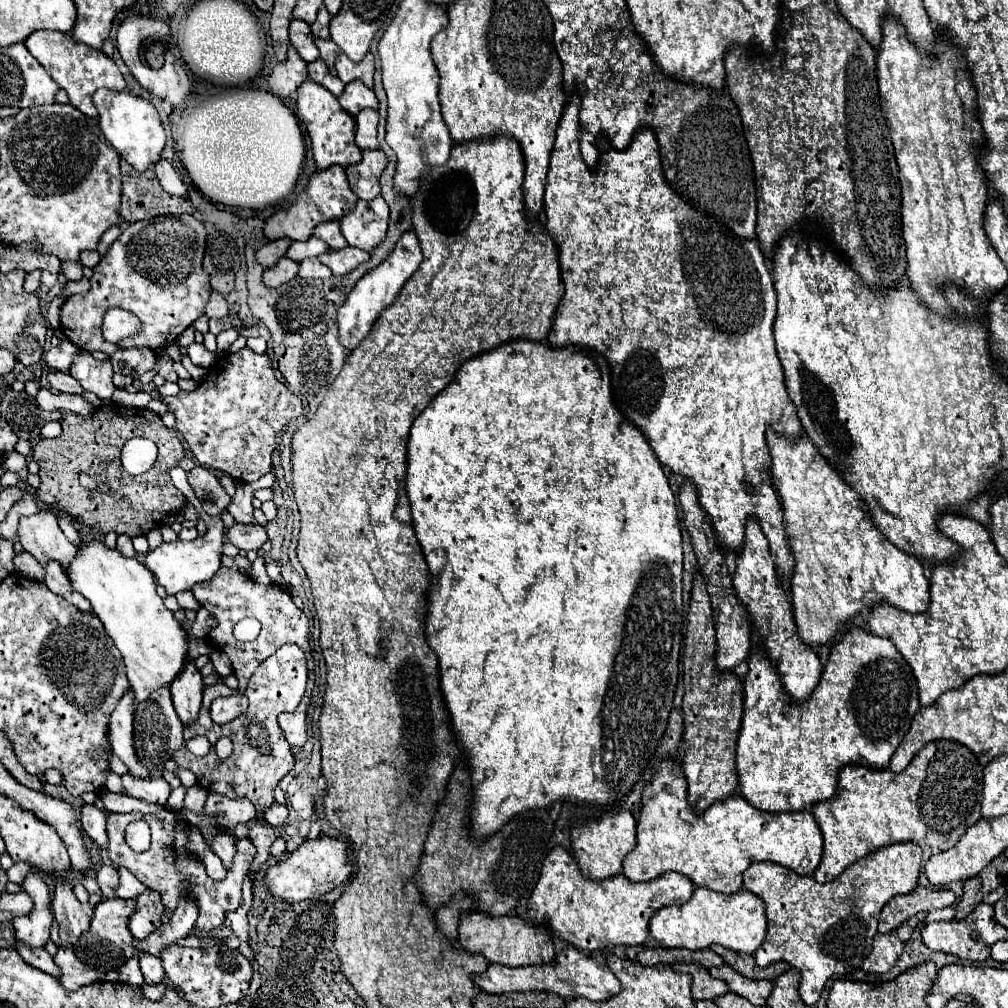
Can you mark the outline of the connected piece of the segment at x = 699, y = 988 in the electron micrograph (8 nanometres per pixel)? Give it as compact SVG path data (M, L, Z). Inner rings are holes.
M675 963L673 971L677 973L689 973L693 977L691 993L695 1001L701 999L713 999L715 995L721 997L727 993L727 985L721 979L713 979L707 969L701 969L699 965L689 965L689 963Z

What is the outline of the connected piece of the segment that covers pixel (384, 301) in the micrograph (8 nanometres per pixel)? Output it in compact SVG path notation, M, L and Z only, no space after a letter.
M413 231L405 233L405 237L401 237L401 241L395 245L391 257L381 263L379 269L371 269L365 277L361 277L361 281L357 281L357 285L353 287L353 291L349 293L345 305L339 309L337 313L337 323L339 323L339 343L343 345L345 353L349 355L373 329L375 321L379 319L381 311L389 305L393 305L393 301L397 299L399 291L403 289L405 281L419 269L421 265L421 247L419 247L419 239Z

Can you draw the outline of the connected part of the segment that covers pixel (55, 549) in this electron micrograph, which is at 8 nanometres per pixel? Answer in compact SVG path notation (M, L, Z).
M39 511L31 517L19 519L19 541L27 553L31 553L41 565L49 559L69 565L77 547L67 541L63 531L57 525L53 511Z

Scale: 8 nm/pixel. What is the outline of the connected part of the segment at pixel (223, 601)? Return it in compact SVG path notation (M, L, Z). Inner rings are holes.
M221 567L217 571L217 575L213 577L213 581L203 581L201 585L193 585L191 593L211 613L211 617L217 621L217 627L211 631L209 637L211 637L213 645L231 659L233 675L239 681L239 693L237 695L219 697L211 703L211 717L213 717L215 723L227 723L227 721L231 721L231 717L241 715L245 711L245 689L247 689L249 677L255 673L259 663L263 663L269 655L275 653L275 649L279 649L287 643L295 643L303 651L309 651L309 669L311 669L309 673L315 671L315 663L313 663L313 655L311 655L311 647L309 647L309 619L293 603L287 589L283 589L275 583L259 585L249 575L245 575L241 571ZM245 617L257 617L259 623L261 623L259 637L255 641L249 641L249 643L237 641L235 635L233 635L235 623L245 619Z

